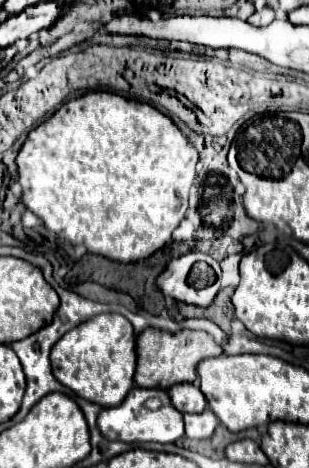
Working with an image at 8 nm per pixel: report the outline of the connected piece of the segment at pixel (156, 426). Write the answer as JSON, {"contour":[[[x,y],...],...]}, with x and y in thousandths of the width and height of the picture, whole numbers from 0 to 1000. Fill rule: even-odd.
{"contour":[[[430,829],[411,850],[372,872],[333,872],[314,893],[314,910],[346,940],[392,940],[392,944],[566,944],[592,932],[592,885],[553,872],[547,846],[534,833],[476,833],[476,829]],[[515,850],[521,872],[482,876],[469,855]]]}

